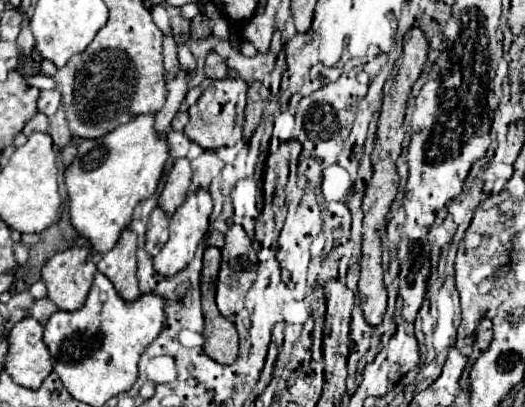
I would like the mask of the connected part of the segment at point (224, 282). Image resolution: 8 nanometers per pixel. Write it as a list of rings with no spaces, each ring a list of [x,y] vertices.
[[[233,224],[227,230],[225,246],[221,248],[221,252],[223,252],[223,260],[221,260],[221,270],[217,278],[217,308],[223,316],[233,316],[239,310],[243,310],[243,298],[257,278],[257,252],[251,244],[251,238],[239,224]]]

